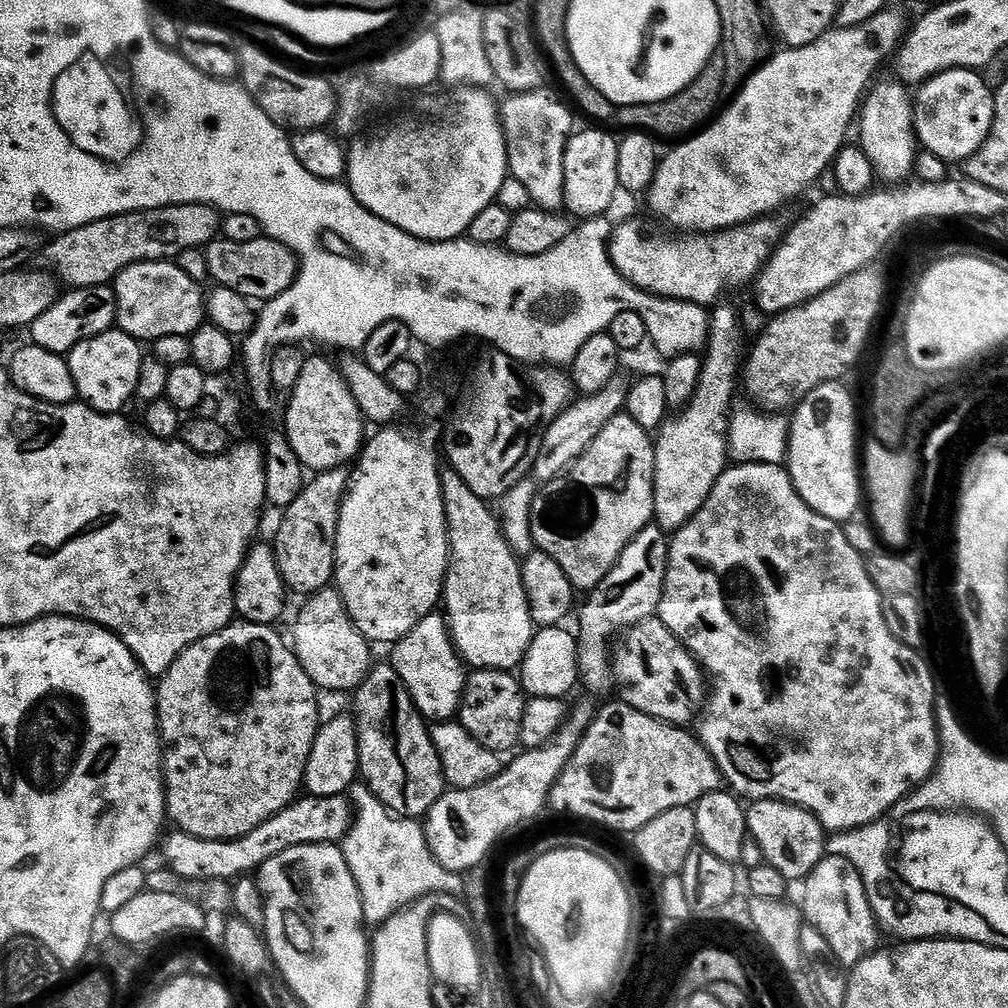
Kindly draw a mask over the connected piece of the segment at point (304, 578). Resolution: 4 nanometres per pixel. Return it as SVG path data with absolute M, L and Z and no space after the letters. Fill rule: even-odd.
M347 467L331 468L329 472L313 475L305 483L303 490L283 509L280 529L276 532L276 549L274 555L278 562L278 570L284 579L284 587L289 593L301 592L301 597L307 598L314 592L333 583L336 575L336 535L338 534L338 518L340 507L344 501L344 494L348 491L350 472Z

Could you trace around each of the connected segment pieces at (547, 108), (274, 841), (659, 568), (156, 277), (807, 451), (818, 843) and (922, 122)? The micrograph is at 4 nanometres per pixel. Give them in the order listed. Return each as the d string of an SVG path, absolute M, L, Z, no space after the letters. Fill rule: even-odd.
M544 90L521 92L507 98L509 100L505 104L501 103L499 109L511 179L526 186L535 207L543 212L559 213L564 208L566 146L574 135L573 109L567 103L564 105L562 101L547 96Z
M309 796L297 799L288 805L276 816L271 816L262 826L258 826L250 834L243 836L241 840L203 840L197 836L191 836L189 832L172 830L163 837L162 849L164 848L163 863L174 874L185 881L220 879L231 881L233 878L243 877L245 874L255 873L266 861L282 854L282 850L290 850L294 846L303 844L336 844L343 841L348 835L354 819L354 808L344 796Z
M660 527L643 528L626 546L626 550L622 550L610 574L606 574L597 588L591 589L589 596L592 597L580 612L578 631L580 680L590 691L613 691L612 656L608 639L616 635L619 637L625 630L635 629L642 621L653 619L659 613L668 569L669 547L669 537Z
M148 260L116 275L116 324L119 331L141 342L154 342L167 336L191 337L206 320L206 292L174 262ZM204 291L204 292L203 292ZM148 340L148 341L147 341Z
M840 382L823 384L796 405L790 416L786 467L796 476L800 492L826 518L849 517L856 507L856 476L852 476L852 416L858 404Z
M753 800L747 805L748 834L751 843L760 847L763 863L778 870L790 882L803 881L826 855L826 833L820 820L806 809L784 800Z
M955 68L927 80L914 96L916 138L923 151L936 154L950 166L967 162L986 142L994 122L996 97L979 71Z

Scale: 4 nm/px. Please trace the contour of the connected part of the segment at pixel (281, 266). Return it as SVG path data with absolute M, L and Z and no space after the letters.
M217 238L208 243L203 253L211 283L236 291L249 302L267 302L278 298L296 280L296 256L285 244L279 244L271 238L241 244Z

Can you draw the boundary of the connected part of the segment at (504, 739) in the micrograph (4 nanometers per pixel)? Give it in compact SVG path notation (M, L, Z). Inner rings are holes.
M481 668L467 677L464 701L460 704L458 723L471 734L486 750L505 754L515 744L521 743L522 718L526 693L519 679L503 668Z

